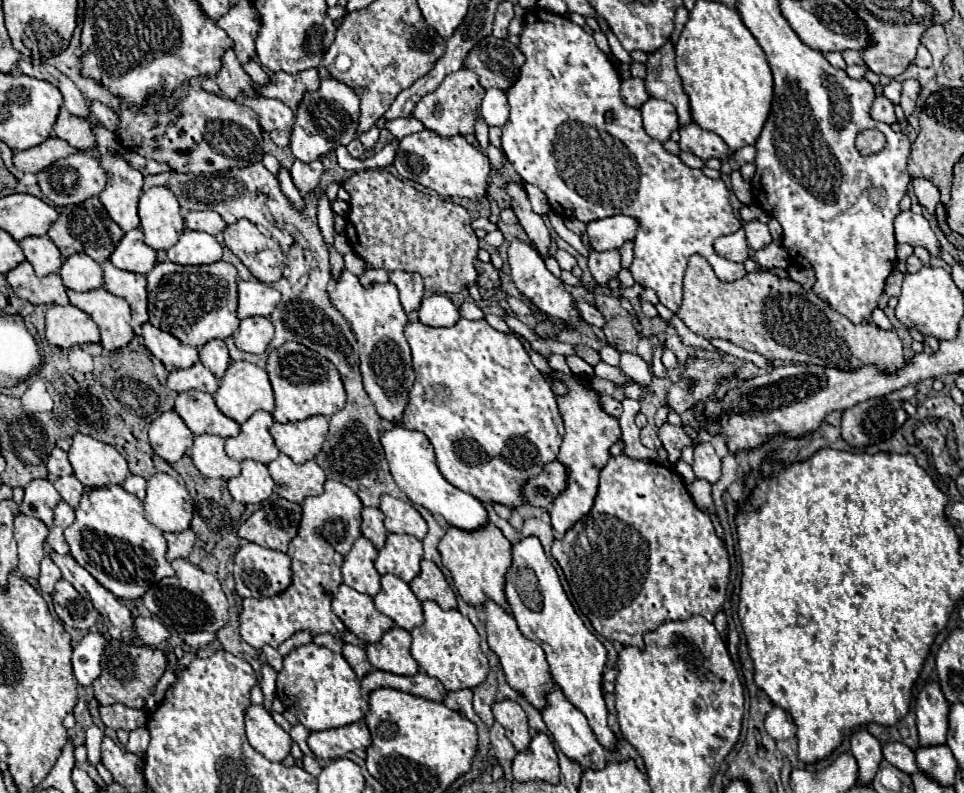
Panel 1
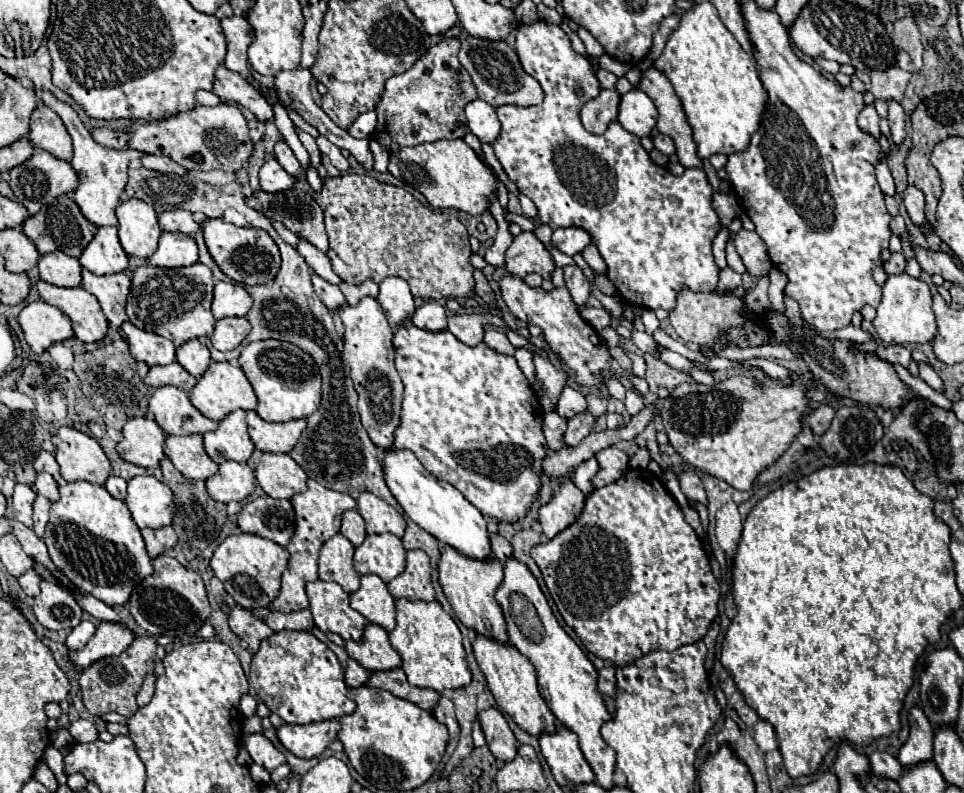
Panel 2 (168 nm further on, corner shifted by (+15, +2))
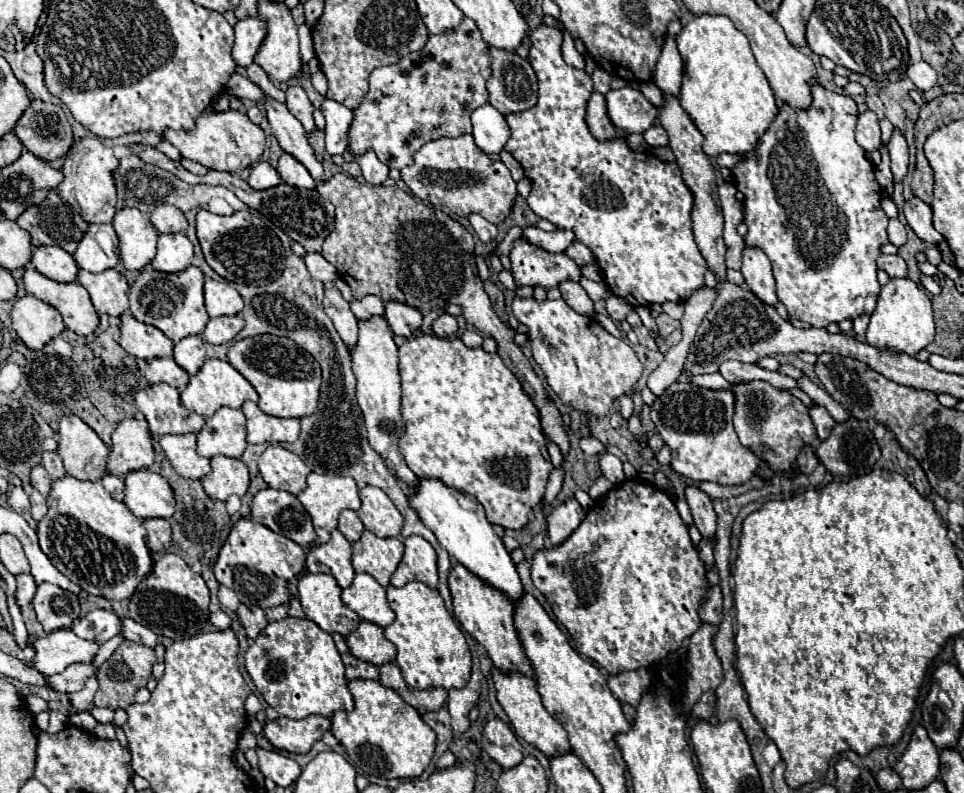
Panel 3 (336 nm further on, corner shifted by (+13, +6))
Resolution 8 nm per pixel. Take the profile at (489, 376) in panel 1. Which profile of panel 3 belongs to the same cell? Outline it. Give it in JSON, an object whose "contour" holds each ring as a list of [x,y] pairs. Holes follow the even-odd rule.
{"contour":[[[415,334],[399,346],[401,374],[401,414],[405,432],[399,450],[407,466],[417,476],[435,476],[449,488],[477,496],[491,524],[519,530],[529,522],[535,504],[541,502],[553,464],[547,454],[539,410],[525,394],[519,378],[503,364],[499,354],[489,354],[481,346],[469,348],[459,336],[441,338],[437,334]]]}

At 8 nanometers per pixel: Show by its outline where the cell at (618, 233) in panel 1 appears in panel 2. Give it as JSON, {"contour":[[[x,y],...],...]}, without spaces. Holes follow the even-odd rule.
{"contour":[[[555,228],[551,236],[551,246],[567,256],[575,256],[583,252],[585,246],[591,244],[591,236],[581,228]]]}

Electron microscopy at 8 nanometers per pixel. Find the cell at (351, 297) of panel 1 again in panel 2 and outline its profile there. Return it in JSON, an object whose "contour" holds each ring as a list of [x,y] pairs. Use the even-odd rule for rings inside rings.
{"contour":[[[363,298],[357,306],[345,304],[335,312],[345,324],[343,362],[351,368],[351,380],[359,394],[359,416],[371,442],[379,448],[393,448],[393,432],[401,424],[403,384],[395,368],[393,332],[375,298]]]}

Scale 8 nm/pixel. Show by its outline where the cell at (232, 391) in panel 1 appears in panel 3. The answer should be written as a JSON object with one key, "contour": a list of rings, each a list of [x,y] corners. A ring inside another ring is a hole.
{"contour":[[[205,360],[203,368],[191,376],[187,388],[181,392],[181,402],[185,408],[201,414],[201,416],[213,416],[221,406],[229,406],[229,408],[241,408],[241,404],[245,400],[253,400],[257,402],[259,396],[255,392],[255,388],[243,378],[243,374],[239,370],[235,370],[229,362],[225,360]]]}

